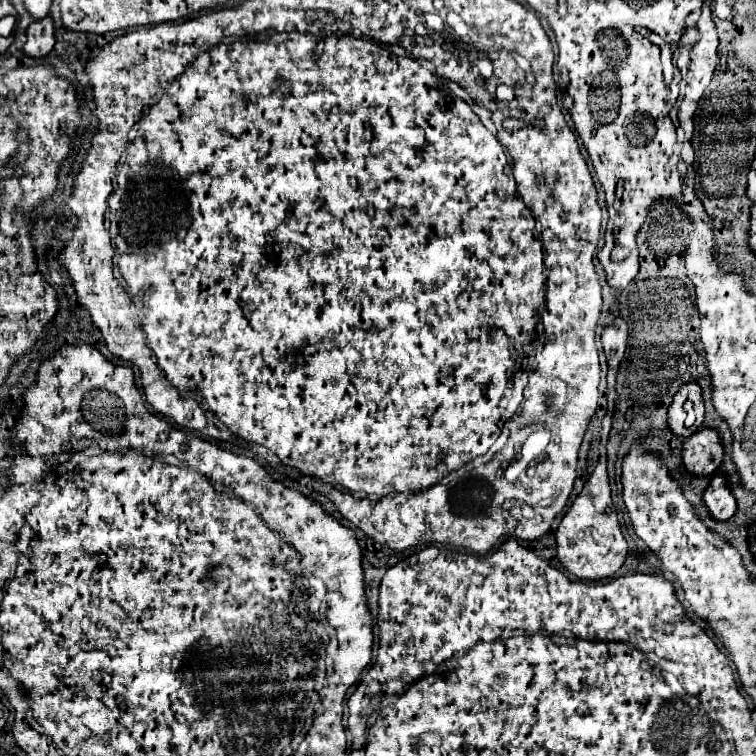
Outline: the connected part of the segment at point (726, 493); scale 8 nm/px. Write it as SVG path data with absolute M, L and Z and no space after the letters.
M723 472L713 474L711 484L703 494L703 502L707 504L711 516L715 516L717 520L729 520L737 510L737 500L725 480L727 476Z

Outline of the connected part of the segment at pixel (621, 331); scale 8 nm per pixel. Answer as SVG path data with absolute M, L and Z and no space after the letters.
M615 318L615 322L603 330L601 340L603 340L607 364L609 364L607 386L615 386L615 374L623 360L623 354L627 348L627 338L629 338L629 330L627 330L627 322L623 318Z

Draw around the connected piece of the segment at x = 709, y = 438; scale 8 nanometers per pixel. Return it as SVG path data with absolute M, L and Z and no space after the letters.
M699 428L683 444L683 464L691 474L709 476L723 464L721 434L715 428Z

